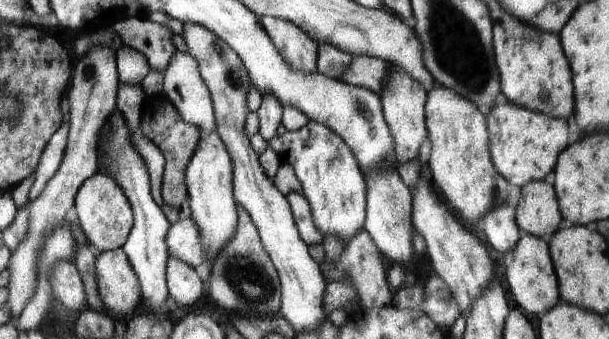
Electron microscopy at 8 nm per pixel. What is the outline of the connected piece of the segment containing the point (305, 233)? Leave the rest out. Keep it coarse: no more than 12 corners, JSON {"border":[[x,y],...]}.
{"border":[[298,192],[285,197],[300,238],[308,246],[320,244],[324,234],[314,226],[306,197]]}

